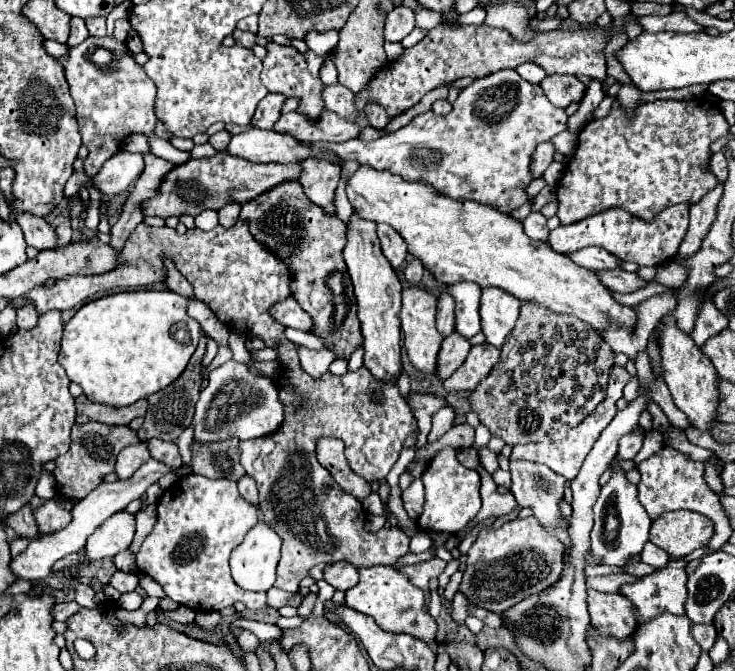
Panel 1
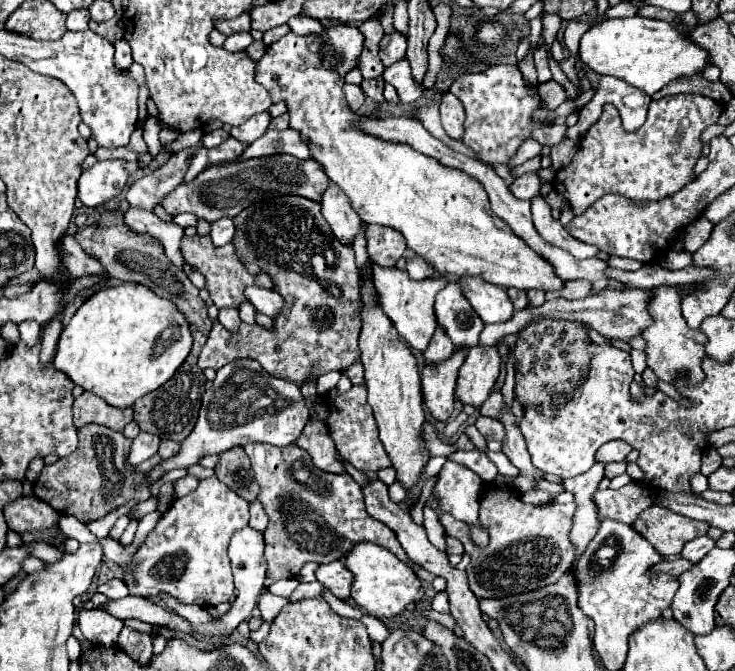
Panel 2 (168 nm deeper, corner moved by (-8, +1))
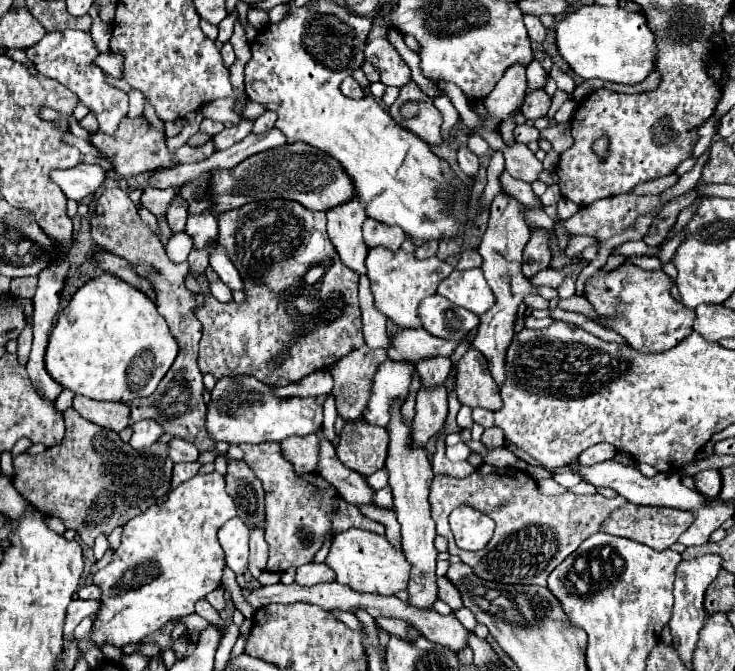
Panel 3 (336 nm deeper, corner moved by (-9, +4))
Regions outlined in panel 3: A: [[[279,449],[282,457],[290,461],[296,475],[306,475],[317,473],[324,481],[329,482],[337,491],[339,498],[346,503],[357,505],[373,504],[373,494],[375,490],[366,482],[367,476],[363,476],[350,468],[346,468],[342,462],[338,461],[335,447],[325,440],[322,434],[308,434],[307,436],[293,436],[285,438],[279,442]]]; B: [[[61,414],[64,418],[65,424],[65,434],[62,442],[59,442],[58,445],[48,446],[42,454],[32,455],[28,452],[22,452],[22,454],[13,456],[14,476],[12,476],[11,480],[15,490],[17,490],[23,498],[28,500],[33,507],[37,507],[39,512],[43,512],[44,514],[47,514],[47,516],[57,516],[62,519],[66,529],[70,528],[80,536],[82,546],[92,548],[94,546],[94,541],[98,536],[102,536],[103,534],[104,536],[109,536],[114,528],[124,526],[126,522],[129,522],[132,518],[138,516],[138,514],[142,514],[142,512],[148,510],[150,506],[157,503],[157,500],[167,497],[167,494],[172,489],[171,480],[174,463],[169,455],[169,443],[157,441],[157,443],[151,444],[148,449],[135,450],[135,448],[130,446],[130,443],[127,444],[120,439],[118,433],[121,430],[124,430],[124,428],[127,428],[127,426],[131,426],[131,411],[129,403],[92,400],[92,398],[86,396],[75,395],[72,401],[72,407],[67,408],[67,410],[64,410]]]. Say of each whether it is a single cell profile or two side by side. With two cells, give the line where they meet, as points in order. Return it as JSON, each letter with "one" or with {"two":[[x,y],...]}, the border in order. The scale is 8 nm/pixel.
{"A":{"two":[[319,434],[317,453],[315,472]]},"B":{"two":[[72,407],[89,421],[112,429],[117,433]]}}

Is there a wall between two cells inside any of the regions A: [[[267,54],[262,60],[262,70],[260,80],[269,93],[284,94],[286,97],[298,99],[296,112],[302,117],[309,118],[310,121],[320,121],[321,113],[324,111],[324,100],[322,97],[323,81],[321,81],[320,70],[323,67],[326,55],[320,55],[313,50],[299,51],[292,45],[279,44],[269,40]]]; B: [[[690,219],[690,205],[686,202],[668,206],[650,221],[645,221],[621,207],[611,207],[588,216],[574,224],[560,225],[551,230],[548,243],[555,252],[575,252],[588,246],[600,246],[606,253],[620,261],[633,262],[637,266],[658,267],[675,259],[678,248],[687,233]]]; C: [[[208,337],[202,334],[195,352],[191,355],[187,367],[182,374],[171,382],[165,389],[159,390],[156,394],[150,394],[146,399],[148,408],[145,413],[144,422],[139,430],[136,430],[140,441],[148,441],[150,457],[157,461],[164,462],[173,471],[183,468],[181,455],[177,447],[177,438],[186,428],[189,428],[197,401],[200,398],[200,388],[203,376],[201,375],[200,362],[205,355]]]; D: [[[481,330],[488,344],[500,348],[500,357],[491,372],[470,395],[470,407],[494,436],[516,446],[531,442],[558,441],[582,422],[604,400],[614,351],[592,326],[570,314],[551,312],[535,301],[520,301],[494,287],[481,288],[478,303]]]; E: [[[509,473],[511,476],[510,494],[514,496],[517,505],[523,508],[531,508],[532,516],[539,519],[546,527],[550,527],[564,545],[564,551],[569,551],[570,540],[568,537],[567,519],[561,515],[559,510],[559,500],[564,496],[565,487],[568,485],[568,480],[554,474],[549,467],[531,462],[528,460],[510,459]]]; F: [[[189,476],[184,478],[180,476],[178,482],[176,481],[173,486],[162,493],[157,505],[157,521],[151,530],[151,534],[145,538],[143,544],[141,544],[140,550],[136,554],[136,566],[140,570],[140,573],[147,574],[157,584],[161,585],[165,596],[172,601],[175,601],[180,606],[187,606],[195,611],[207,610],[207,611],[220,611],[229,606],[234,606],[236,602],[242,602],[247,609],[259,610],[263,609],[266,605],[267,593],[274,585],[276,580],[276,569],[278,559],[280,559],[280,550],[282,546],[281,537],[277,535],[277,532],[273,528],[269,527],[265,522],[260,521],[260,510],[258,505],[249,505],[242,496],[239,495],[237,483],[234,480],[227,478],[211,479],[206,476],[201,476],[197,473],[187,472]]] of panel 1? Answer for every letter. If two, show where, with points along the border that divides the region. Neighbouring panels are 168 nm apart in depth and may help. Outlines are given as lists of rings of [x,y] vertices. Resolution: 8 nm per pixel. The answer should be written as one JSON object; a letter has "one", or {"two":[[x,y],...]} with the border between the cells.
{"A":"one","B":"one","C":{"two":[[148,441],[153,437],[159,437],[176,443]]},"D":{"two":[[521,301],[516,321],[502,341],[501,348]]},"E":"one","F":{"two":[[259,521],[244,534],[230,552],[228,567],[230,576],[242,589],[265,592]]}}

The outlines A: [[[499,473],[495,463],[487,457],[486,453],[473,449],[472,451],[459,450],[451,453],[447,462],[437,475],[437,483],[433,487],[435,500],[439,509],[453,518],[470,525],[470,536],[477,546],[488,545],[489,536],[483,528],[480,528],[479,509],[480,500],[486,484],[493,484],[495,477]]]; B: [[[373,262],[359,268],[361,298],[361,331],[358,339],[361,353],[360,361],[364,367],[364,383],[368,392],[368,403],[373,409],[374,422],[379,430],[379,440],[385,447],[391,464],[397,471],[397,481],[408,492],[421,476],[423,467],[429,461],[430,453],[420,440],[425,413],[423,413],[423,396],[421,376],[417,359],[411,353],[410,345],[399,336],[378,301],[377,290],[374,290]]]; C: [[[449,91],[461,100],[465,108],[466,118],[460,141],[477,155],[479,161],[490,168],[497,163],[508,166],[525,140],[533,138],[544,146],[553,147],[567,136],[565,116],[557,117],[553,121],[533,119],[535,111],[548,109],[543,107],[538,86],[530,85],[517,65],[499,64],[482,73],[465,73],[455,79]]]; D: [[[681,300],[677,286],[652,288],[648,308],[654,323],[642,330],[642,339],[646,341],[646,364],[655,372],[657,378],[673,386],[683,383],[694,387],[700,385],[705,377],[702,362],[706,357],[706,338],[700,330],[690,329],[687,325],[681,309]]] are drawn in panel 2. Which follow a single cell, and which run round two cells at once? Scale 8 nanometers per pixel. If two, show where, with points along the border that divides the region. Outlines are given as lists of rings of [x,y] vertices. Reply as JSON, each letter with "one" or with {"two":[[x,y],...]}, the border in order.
{"A":{"two":[[448,459],[450,458],[468,466],[485,484]]},"B":"one","C":{"two":[[565,124],[555,123],[537,128],[531,134],[532,137]]},"D":"one"}

